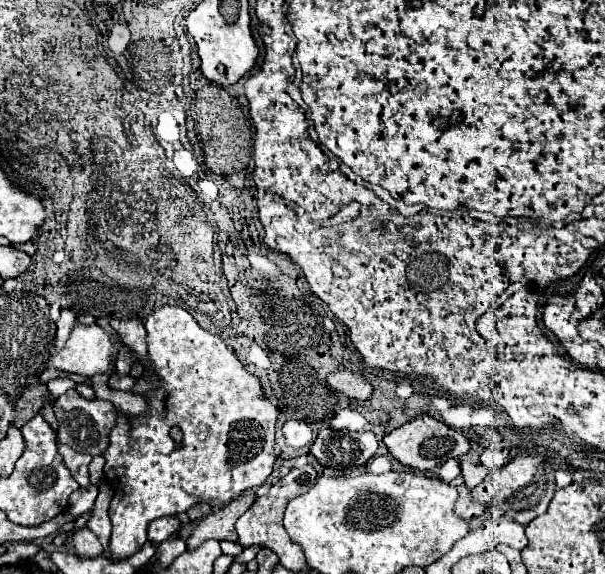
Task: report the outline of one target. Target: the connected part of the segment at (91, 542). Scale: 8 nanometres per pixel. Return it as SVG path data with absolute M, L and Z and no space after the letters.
M81 528L79 532L75 532L73 544L75 544L75 552L77 552L79 556L83 556L83 558L103 554L103 546L99 544L97 536L95 536L89 528Z

